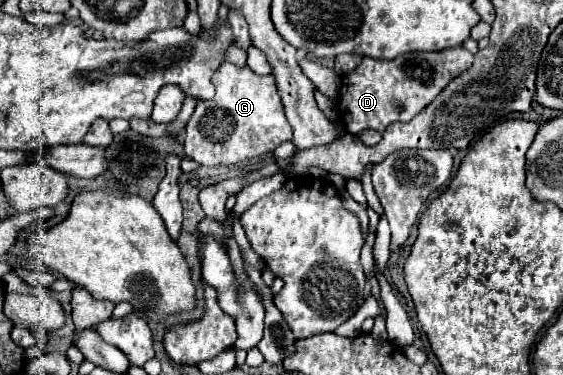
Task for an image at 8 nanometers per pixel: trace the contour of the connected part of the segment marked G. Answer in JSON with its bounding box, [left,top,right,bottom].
[185,63,291,167]

